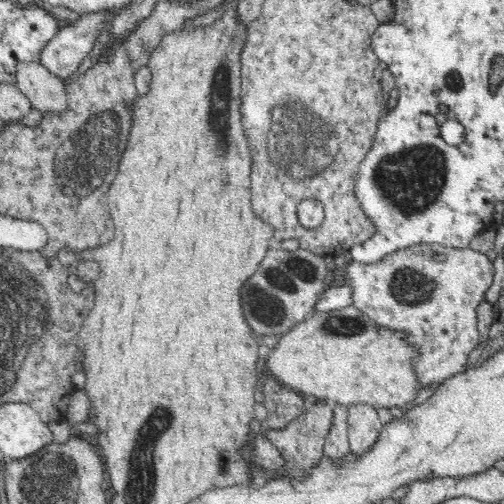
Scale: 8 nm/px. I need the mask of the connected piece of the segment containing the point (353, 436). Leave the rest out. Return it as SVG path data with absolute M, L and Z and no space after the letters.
M352 404L348 406L348 435L350 453L361 455L368 452L382 432L384 425L380 422L378 412L372 406Z

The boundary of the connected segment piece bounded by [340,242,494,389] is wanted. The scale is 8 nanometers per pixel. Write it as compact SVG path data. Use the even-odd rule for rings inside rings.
M414 244L387 255L378 262L363 263L348 259L341 265L343 280L351 286L352 305L362 311L381 327L392 331L404 331L404 341L418 347L418 358L414 360L414 371L419 377L421 389L432 384L443 384L452 375L468 370L468 354L480 342L476 323L476 308L484 293L492 284L494 265L479 251L468 248L452 248L435 244Z

